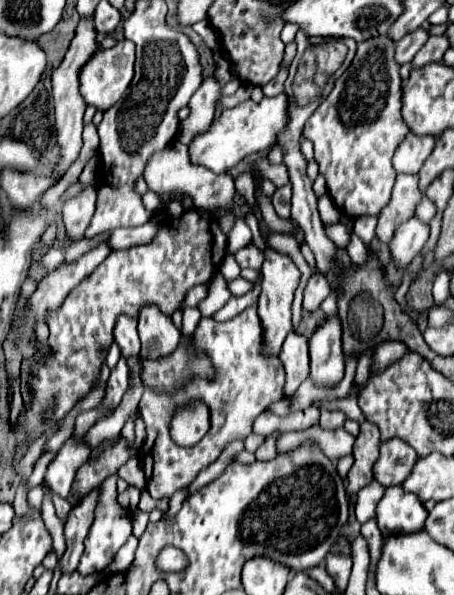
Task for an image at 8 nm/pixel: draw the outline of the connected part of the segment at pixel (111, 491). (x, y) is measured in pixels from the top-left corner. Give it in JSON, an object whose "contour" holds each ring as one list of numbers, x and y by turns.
{"contour":[[114,474,110,478,106,478,102,484,97,488,100,490,100,502,96,506,96,518,94,518,94,524,90,528,90,534,86,536,84,540,84,554,80,558,80,564,78,564,78,572,82,576,90,576,90,574,100,574,106,570,106,566,114,560,116,552,120,550,120,546,126,544,126,540,130,538,132,534,132,520,130,520,130,514,128,510,120,508,117,497,117,480,118,475]]}

